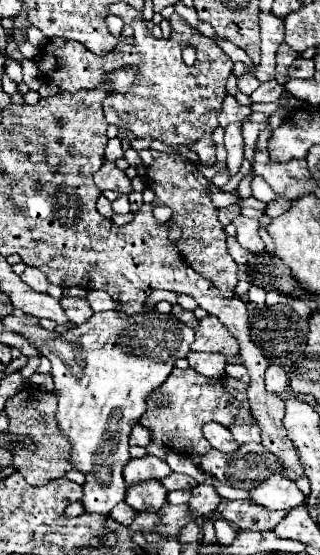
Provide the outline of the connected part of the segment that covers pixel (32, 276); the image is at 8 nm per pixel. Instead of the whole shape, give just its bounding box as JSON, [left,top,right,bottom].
[19,267,49,291]

